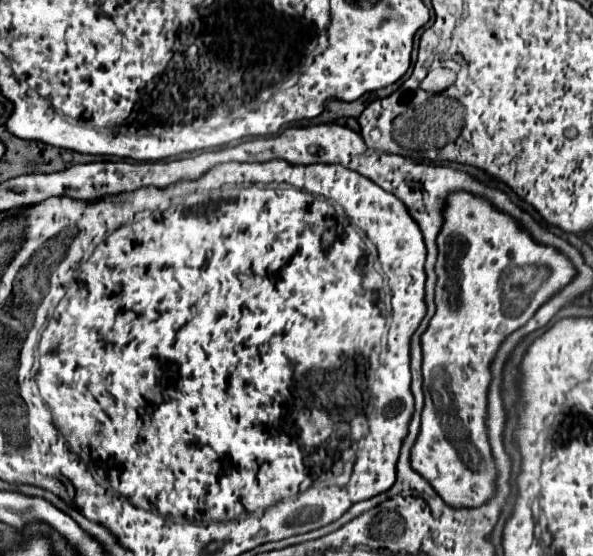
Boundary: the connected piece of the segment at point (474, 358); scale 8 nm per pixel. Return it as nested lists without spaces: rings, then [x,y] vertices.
[[[457,192],[451,194],[451,198],[447,198],[447,206],[445,206],[445,224],[441,228],[441,234],[437,238],[439,244],[439,256],[437,256],[437,264],[435,264],[435,272],[437,272],[437,288],[435,288],[435,304],[437,304],[437,312],[429,324],[429,328],[425,330],[425,334],[421,336],[421,344],[423,344],[423,392],[425,392],[425,408],[421,414],[421,432],[417,436],[417,442],[411,450],[411,466],[415,472],[419,472],[425,480],[431,482],[431,486],[435,488],[435,492],[449,504],[449,506],[481,506],[493,492],[495,492],[495,466],[493,466],[493,458],[491,458],[491,450],[487,444],[487,428],[485,428],[485,404],[487,404],[487,390],[485,386],[489,386],[491,380],[491,360],[495,358],[495,352],[499,348],[499,344],[503,342],[503,338],[511,332],[515,332],[517,328],[521,328],[533,314],[535,310],[545,304],[557,290],[561,290],[573,276],[575,270],[571,268],[571,262],[557,252],[551,246],[541,246],[537,244],[527,230],[523,230],[511,216],[507,216],[505,212],[499,212],[497,208],[493,208],[487,200],[475,198],[467,192]]]

